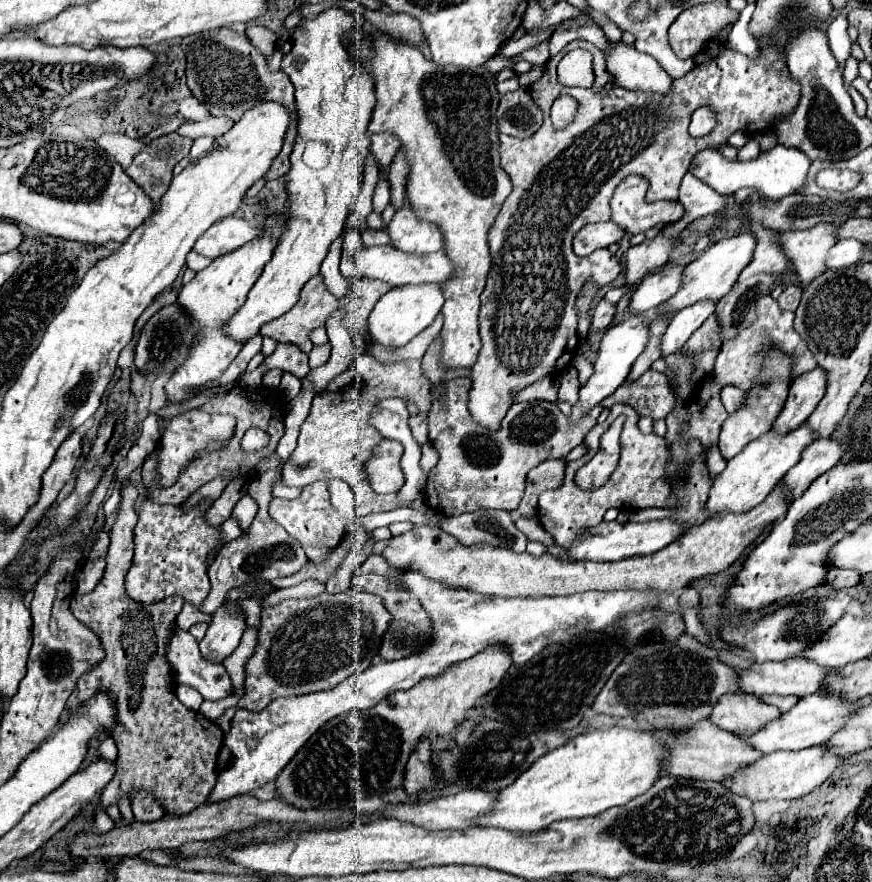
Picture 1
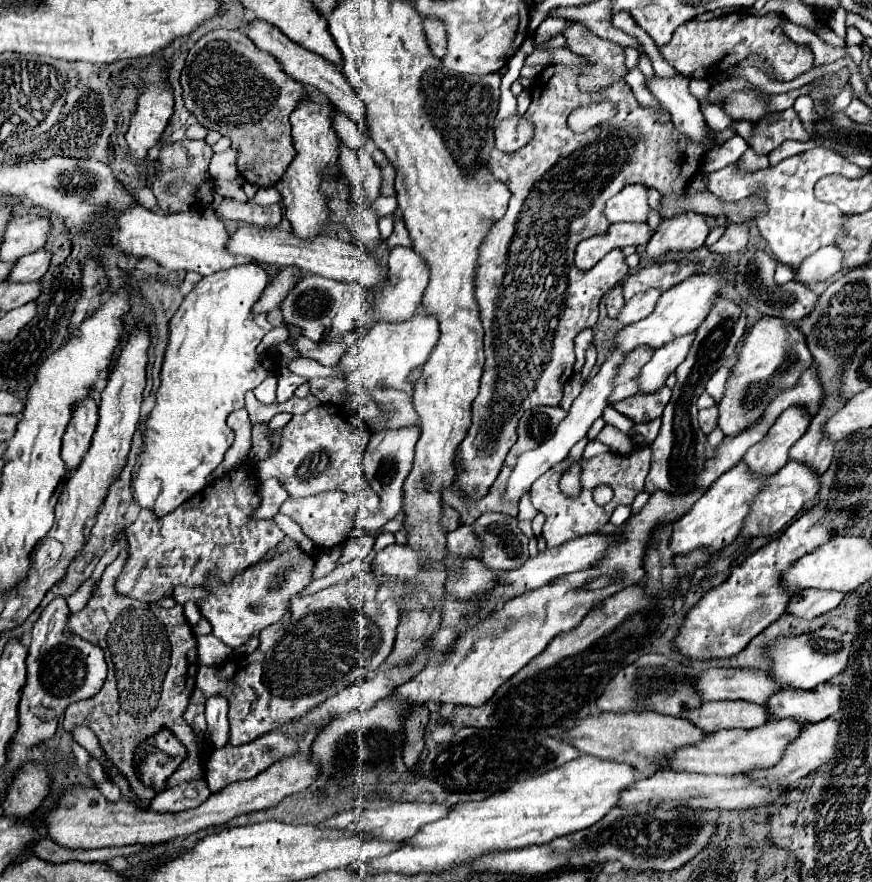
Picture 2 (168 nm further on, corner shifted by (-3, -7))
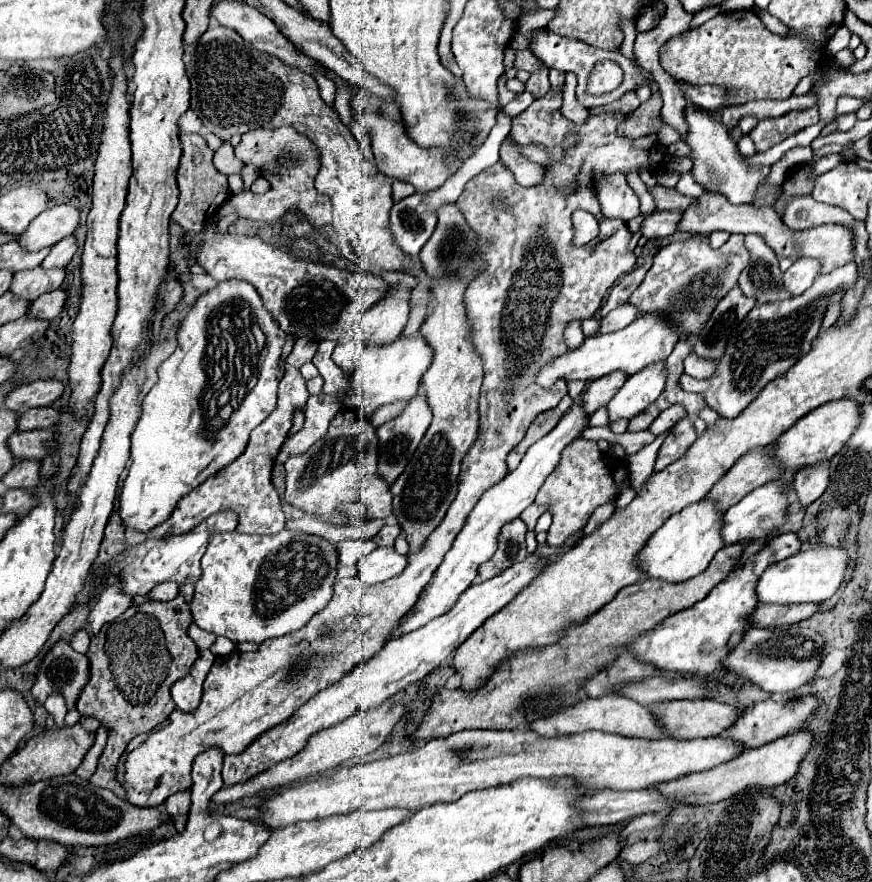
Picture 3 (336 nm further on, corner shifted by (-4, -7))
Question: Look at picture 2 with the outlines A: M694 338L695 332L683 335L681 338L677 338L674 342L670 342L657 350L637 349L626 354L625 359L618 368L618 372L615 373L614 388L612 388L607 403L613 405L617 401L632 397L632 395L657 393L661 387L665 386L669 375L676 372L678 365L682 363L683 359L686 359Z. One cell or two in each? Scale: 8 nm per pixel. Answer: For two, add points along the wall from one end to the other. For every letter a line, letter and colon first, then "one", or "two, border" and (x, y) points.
A: two, border (653, 350), (649, 359), (641, 367), (637, 377), (637, 393)

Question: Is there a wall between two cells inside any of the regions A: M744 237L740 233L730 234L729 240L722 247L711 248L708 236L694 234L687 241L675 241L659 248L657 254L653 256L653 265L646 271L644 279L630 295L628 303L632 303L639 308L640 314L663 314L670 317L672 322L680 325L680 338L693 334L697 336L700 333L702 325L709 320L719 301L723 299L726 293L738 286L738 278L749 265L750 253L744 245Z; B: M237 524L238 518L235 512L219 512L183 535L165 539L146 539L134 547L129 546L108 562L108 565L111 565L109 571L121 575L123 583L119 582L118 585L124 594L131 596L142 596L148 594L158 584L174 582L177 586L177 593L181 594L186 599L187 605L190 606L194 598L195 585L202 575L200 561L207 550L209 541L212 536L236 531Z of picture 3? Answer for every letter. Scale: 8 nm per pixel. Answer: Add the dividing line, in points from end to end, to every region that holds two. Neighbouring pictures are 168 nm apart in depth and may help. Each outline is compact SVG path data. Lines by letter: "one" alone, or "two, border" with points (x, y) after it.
A: one
B: one

